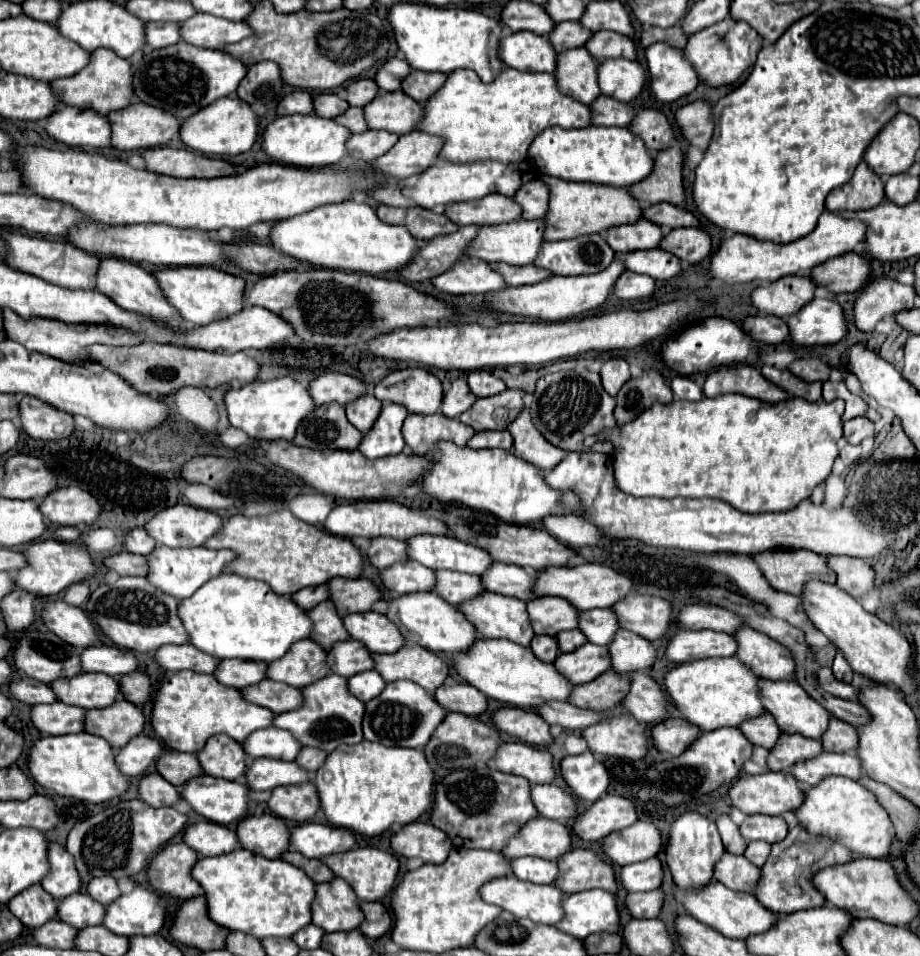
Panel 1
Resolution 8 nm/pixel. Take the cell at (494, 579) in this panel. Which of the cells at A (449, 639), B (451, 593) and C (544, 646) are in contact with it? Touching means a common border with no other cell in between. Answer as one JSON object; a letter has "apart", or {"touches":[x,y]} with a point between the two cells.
{"A":"apart","B":{"touches":[483,583]},"C":"apart"}

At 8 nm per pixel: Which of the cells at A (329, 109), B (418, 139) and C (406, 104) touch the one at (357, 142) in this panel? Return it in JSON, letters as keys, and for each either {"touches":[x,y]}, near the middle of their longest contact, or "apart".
{"A":"apart","B":{"touches":[386,152]},"C":{"touches":[385,130]}}

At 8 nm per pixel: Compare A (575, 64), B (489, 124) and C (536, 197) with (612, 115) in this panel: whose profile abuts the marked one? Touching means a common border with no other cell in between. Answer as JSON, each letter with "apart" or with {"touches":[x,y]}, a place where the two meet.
{"A":{"touches":[595,99]},"B":{"touches":[591,114]},"C":"apart"}

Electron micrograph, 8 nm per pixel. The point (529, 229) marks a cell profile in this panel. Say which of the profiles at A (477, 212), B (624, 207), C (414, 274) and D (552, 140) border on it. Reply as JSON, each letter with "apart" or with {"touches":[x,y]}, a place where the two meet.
{"A":{"touches":[501,223]},"B":{"touches":[545,230]},"C":{"touches":[472,240]},"D":"apart"}

